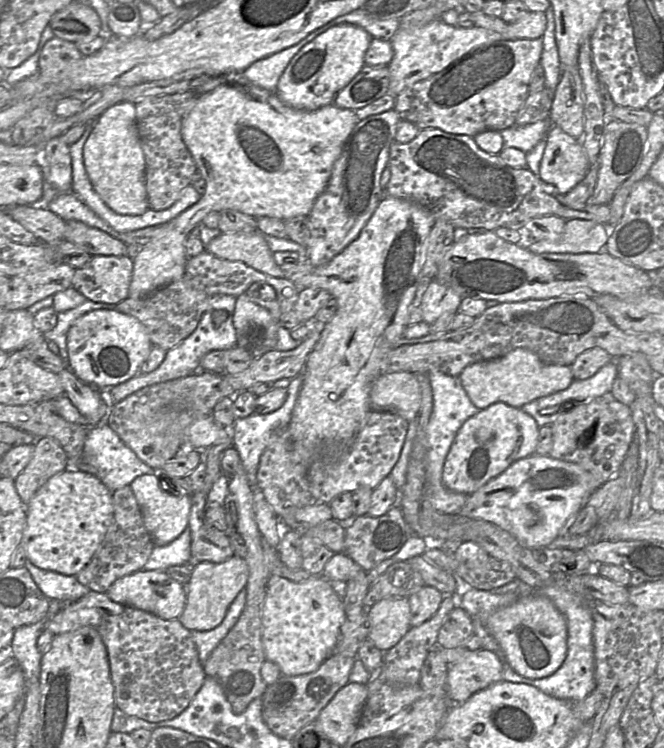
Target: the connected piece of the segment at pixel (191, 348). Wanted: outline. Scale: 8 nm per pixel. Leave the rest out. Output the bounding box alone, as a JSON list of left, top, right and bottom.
[106,294,237,405]

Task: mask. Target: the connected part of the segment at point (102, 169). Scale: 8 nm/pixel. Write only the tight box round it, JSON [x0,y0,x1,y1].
[83,102,150,215]

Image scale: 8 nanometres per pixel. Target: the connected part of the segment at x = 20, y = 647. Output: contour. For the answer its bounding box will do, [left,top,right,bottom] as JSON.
[10,600,65,683]

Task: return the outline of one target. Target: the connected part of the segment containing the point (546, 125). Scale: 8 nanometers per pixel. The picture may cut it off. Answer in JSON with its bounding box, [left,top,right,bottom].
[501,118,551,154]

